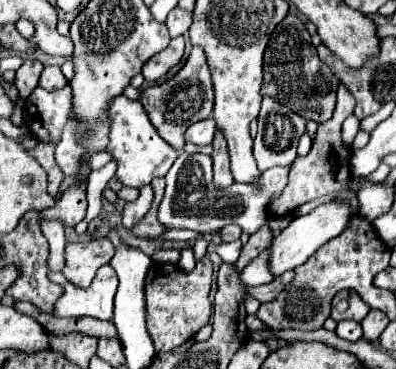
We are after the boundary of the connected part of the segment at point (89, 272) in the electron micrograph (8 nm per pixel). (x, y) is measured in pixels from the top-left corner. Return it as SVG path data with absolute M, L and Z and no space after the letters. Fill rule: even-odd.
M97 238L89 244L67 244L63 274L75 286L87 288L95 272L111 260L113 252L115 250L109 238Z

